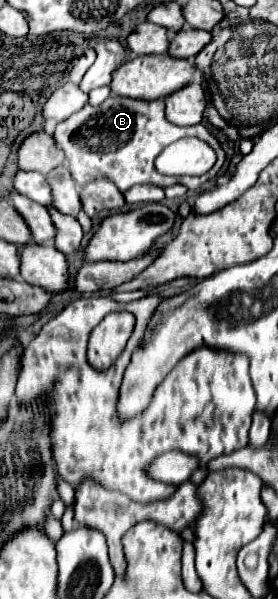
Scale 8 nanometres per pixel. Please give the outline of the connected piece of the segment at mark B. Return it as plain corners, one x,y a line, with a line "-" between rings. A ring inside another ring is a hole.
109,96
103,104
91,106
87,104
83,110
75,112
67,120
59,122
53,138
57,146
65,152
67,158
67,168
77,184
77,188
83,188
83,184
89,184
97,178
109,178
121,192
127,192
135,184
155,184
161,188
167,188
171,184
185,184
189,190
197,190
205,186
209,180
213,180
223,162
225,162
225,150
221,142
203,126
175,126
165,118
165,102
163,100
133,100
127,96
-
183,136
197,136
205,142
211,144
211,148
217,152
217,162
215,166
203,174
203,176
165,176
155,170
155,158
163,152
163,148
-
111,142
125,142
117,148
109,148

